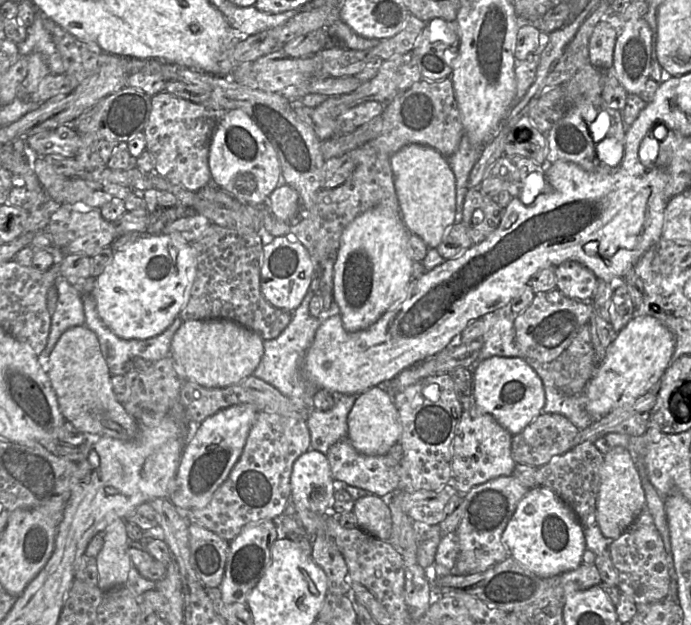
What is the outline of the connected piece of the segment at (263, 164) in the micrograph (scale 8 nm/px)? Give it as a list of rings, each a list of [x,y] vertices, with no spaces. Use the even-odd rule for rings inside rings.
[[[240,109],[222,114],[211,139],[208,163],[211,182],[242,204],[261,206],[284,181],[275,148],[257,124]]]

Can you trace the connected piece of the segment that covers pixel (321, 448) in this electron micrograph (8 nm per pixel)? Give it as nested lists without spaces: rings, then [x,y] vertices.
[[[338,394],[332,409],[321,411],[311,408],[308,412],[307,426],[310,431],[311,449],[327,455],[330,447],[339,440],[347,438],[347,420],[357,395]]]

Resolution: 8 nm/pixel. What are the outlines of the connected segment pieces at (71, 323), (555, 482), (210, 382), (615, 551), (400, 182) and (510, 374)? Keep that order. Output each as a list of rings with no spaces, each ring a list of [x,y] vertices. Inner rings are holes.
[[[62,276],[56,278],[54,285],[58,293],[56,308],[51,315],[47,344],[38,355],[38,360],[46,374],[50,353],[60,336],[71,327],[85,325],[84,307],[76,288]]]
[[[592,442],[574,446],[565,454],[554,456],[547,464],[538,467],[537,486],[552,490],[575,513],[583,529],[596,524],[597,497],[600,488],[600,470],[604,454]]]
[[[227,319],[185,321],[171,340],[170,357],[185,381],[207,388],[222,388],[251,376],[264,354],[264,340],[245,326]]]
[[[646,508],[617,539],[610,542],[609,552],[618,574],[618,588],[630,596],[636,605],[660,602],[667,596],[670,577],[666,552],[663,540]]]
[[[410,144],[394,153],[390,163],[405,226],[429,248],[437,248],[456,221],[456,179],[448,159],[430,146]]]
[[[492,356],[481,361],[472,374],[472,393],[477,407],[491,414],[512,435],[520,433],[539,416],[545,404],[541,378],[521,357]]]

